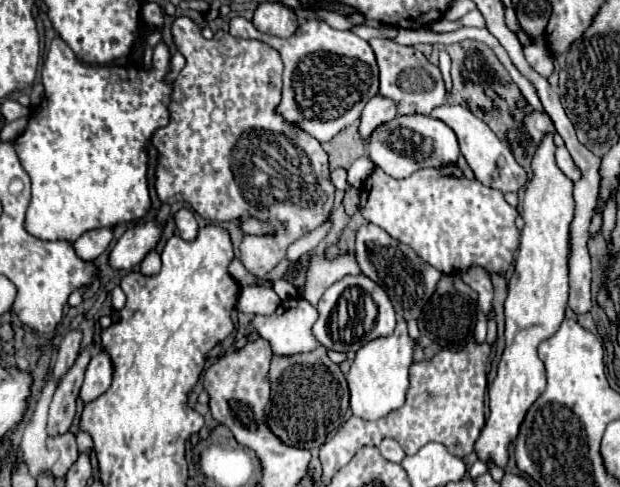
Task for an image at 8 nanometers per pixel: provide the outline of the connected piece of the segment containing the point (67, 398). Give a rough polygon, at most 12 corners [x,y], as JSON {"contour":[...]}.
{"contour":[[88,350],[58,384],[48,410],[48,436],[68,432],[76,414]]}

